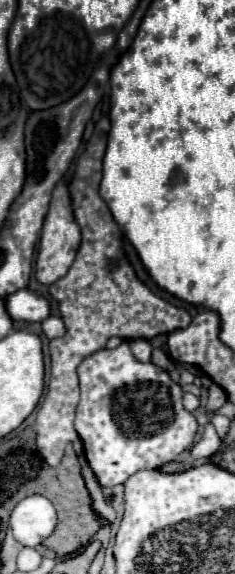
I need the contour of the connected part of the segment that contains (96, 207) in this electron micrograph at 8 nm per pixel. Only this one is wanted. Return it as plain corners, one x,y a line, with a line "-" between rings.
102,117
96,123
94,135
86,143
86,149
78,159
68,193
72,201
74,221
78,223
82,233
82,243
70,271
62,279
50,285
50,295
58,301
58,311
66,325
66,335
52,339
48,347
50,361
52,361
50,383
48,383
46,399
40,405
34,423
36,449
50,467
56,467
60,463
66,445
76,441
78,437
74,431
74,411
80,395
78,377
76,377
78,363
84,357
104,349
110,337
120,337
128,341
152,339
156,335
172,333
176,329
190,325
188,311
166,303
162,297
154,295
144,283
138,281
134,269
130,267
120,247
122,241
118,239
118,235
122,237
122,231
118,229
110,209
98,195
108,129
110,129
110,121
108,117

